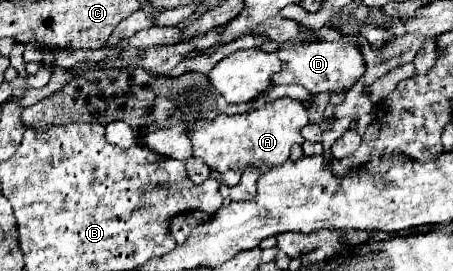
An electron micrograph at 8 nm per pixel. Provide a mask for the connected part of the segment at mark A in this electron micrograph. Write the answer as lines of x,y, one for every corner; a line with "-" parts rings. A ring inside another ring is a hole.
279,98
275,102
269,102
267,106
259,108
259,110
251,110
245,114
237,114
237,116
217,116
215,120
199,120
195,122
195,126
191,128
191,140
193,140
193,156
207,160
207,166
211,170
217,172
227,172
229,168
233,170
245,170
247,166
257,166
261,170
267,170
275,164
283,164
289,158
289,148
293,144
303,144
305,138
301,136
301,128
309,124
309,116
307,116
307,106
299,100
293,98

